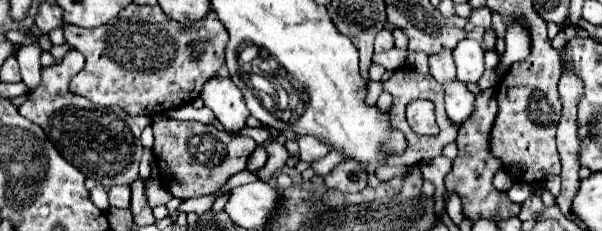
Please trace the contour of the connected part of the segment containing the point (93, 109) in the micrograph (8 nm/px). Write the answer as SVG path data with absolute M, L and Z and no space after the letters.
M67 51L65 59L53 67L41 71L41 83L35 91L27 93L25 103L19 107L19 113L41 125L55 149L75 165L85 177L95 179L105 189L113 185L123 185L139 177L139 161L143 145L139 141L141 131L151 125L149 117L133 117L119 107L99 107L93 101L73 95L69 91L69 81L81 71L85 57L79 51Z

